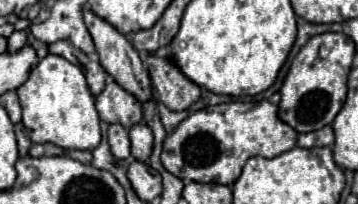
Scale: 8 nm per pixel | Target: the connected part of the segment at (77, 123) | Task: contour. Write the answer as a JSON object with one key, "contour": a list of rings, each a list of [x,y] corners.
{"contour":[[[48,54],[30,72],[28,80],[16,88],[16,94],[22,106],[22,124],[32,142],[52,142],[66,150],[94,150],[100,144],[100,118],[80,66]]]}

